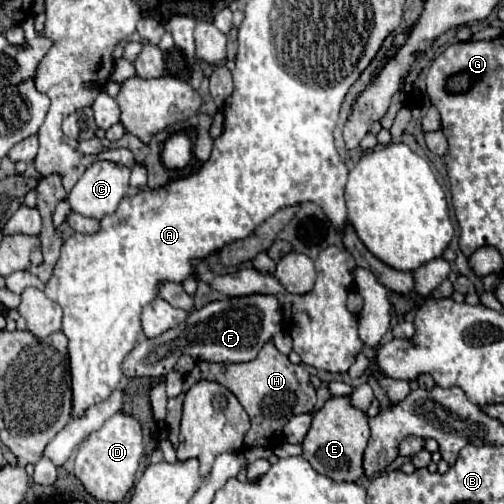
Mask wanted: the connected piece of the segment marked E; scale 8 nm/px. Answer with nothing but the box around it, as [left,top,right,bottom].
[302,397,370,483]

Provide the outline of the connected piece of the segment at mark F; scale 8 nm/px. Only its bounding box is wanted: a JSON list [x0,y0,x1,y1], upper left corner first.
[124,295,282,377]

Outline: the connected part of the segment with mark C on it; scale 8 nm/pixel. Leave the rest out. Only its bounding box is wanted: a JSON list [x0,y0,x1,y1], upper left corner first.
[68,161,130,219]

